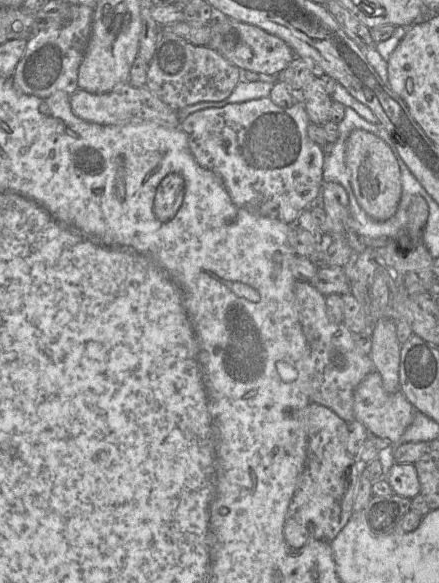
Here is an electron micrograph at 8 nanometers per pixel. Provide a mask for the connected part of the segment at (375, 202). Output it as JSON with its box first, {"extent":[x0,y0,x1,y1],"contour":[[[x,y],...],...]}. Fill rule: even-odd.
{"extent":[345,129,401,221],"contour":[[[354,129],[346,140],[345,160],[356,200],[373,220],[386,221],[397,211],[401,197],[401,172],[389,146],[377,135]]]}

